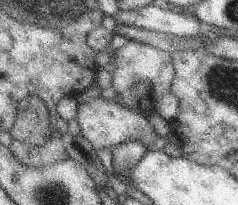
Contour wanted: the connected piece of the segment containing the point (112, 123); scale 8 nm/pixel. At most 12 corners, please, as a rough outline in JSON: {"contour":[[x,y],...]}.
{"contour":[[102,96],[78,105],[96,151],[156,138],[148,117]]}

